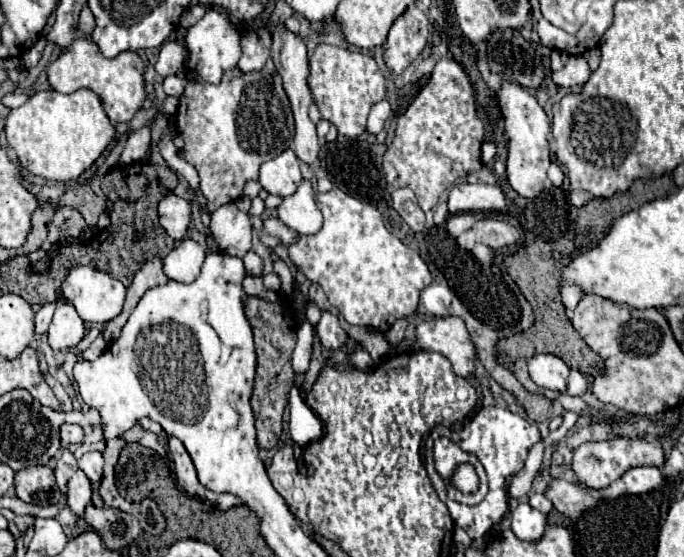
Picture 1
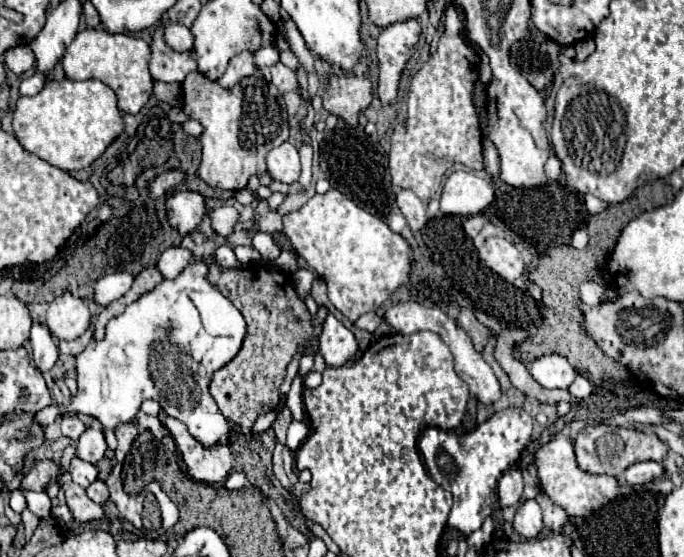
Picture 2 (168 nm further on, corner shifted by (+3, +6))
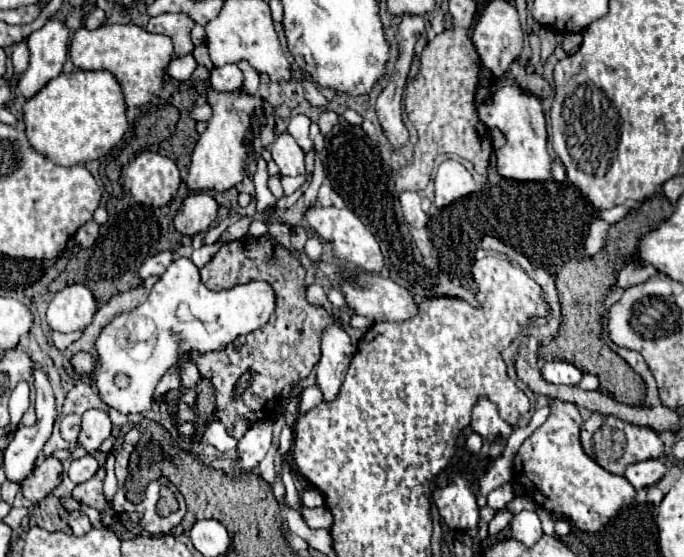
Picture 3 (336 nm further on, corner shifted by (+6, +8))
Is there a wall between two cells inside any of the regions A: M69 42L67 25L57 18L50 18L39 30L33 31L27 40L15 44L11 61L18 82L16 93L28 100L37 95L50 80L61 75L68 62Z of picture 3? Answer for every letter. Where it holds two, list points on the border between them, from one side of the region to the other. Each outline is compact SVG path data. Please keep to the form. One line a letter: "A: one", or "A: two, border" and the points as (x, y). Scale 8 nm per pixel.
A: two, border (25, 41), (24, 43), (28, 51), (28, 64), (18, 79)

